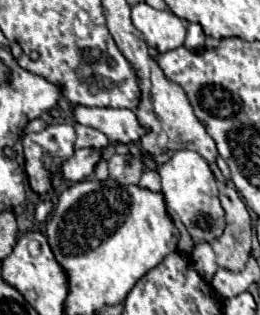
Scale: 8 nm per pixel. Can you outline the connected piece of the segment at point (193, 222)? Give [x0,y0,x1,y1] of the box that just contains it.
[158,150,226,244]

